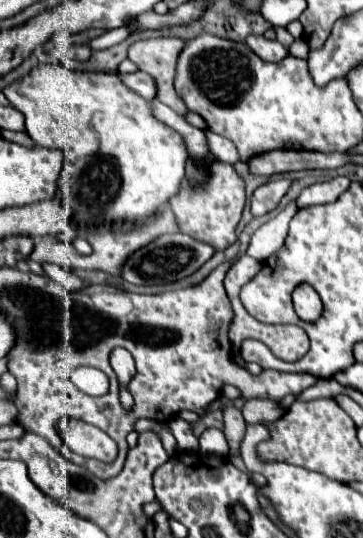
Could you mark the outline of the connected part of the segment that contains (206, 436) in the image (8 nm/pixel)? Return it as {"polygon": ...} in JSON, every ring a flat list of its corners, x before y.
{"polygon":[[205,429,199,437,199,445,201,445,201,453,205,455,218,455,227,457,229,446,225,435,221,429]]}

